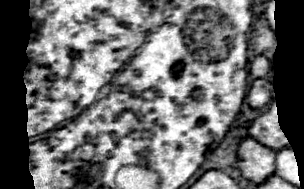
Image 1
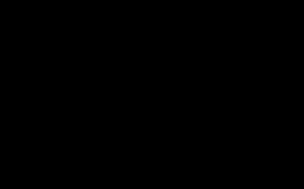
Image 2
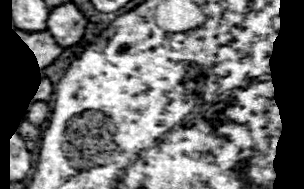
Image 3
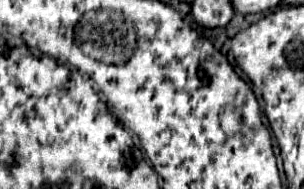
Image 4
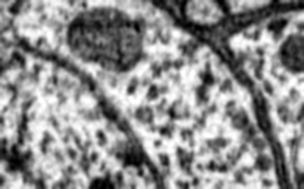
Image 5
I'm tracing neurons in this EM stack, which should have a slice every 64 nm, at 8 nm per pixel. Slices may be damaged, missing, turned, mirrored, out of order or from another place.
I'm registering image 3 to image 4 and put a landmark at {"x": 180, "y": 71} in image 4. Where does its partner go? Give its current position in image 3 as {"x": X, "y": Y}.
{"x": 129, "y": 66}

